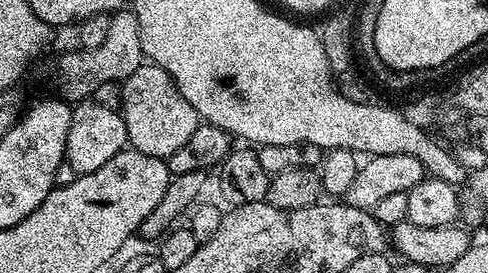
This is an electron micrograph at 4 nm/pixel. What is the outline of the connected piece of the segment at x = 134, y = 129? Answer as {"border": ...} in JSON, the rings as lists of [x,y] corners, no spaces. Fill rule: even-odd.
{"border":[[[144,63],[140,67],[136,67],[136,71],[132,71],[132,75],[128,75],[126,81],[121,82],[121,87],[122,108],[120,112],[124,119],[124,127],[128,131],[129,148],[144,151],[144,155],[168,158],[192,136],[192,131],[196,131],[196,127],[200,124],[199,115],[192,107],[192,103],[188,103],[188,99],[184,99],[184,95],[180,95],[172,75],[168,75],[168,71],[164,71],[164,67]]]}

